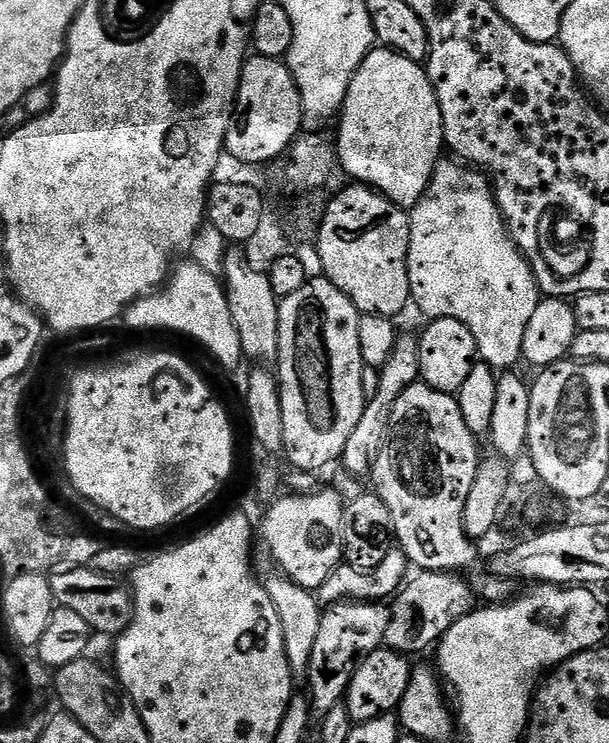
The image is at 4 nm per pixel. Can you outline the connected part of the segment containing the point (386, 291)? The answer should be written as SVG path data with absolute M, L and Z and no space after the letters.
M359 182L345 186L330 202L320 227L320 235L314 247L320 251L320 264L324 267L323 275L342 294L354 302L354 306L366 316L399 317L404 307L409 307L412 299L410 278L408 277L408 251L410 250L409 213L390 202L383 192L369 188Z

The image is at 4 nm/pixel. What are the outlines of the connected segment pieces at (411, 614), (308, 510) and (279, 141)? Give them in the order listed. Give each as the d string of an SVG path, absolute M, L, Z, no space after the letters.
M425 571L416 575L420 576L412 576L390 604L392 621L384 635L384 644L395 652L413 654L412 652L424 652L428 647L429 651L440 643L446 630L450 630L454 622L458 622L474 608L472 585L467 579L463 580L463 575L455 572Z
M335 490L284 496L258 524L258 536L264 539L272 560L279 571L295 582L299 588L319 590L322 582L330 578L344 560L344 510L346 500Z
M249 55L242 66L240 85L236 91L236 106L232 110L230 126L226 130L225 153L229 157L232 155L240 164L268 164L276 159L279 161L291 148L292 141L301 135L303 126L302 98L298 94L298 86L290 74L287 63L283 59Z

